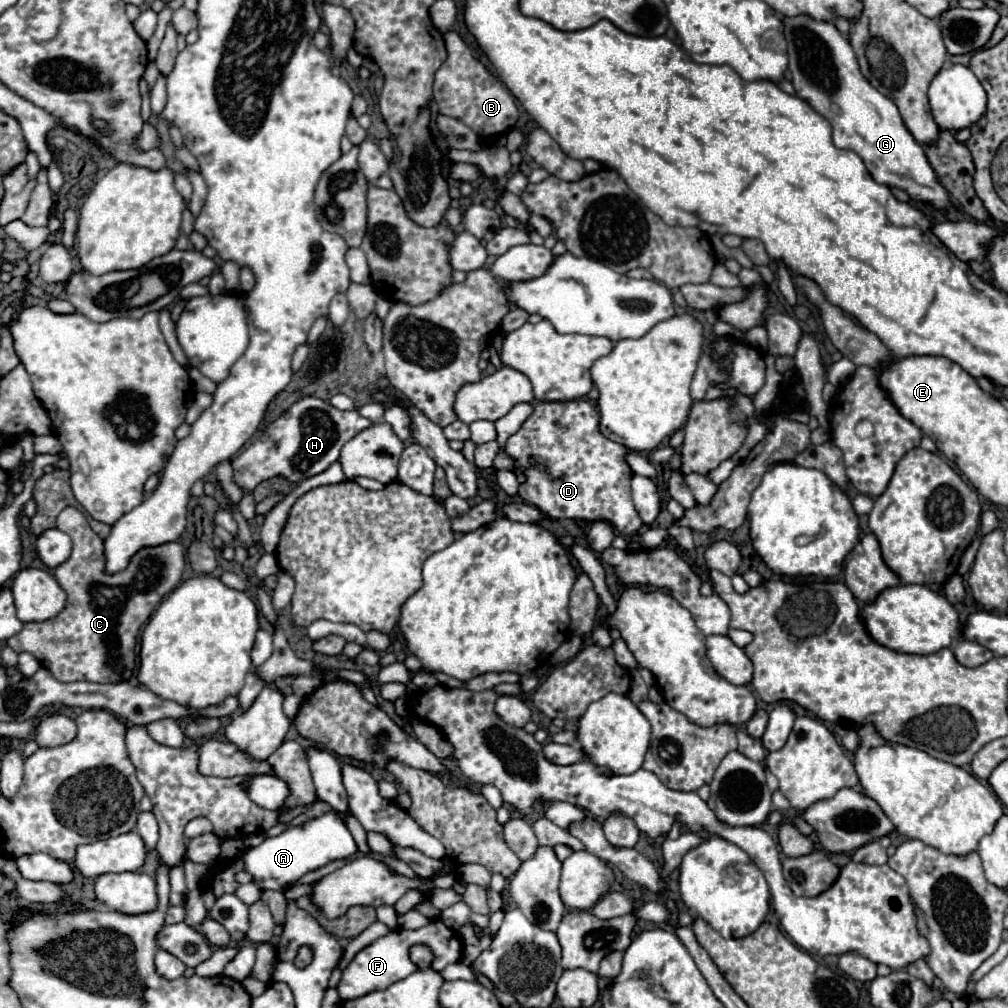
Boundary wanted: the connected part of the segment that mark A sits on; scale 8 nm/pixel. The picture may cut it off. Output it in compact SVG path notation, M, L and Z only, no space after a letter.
M334 812L324 814L320 818L312 818L306 824L298 828L290 828L282 832L280 836L266 838L260 846L244 850L242 860L246 864L246 872L254 876L254 882L262 890L278 890L286 892L290 886L294 886L306 872L312 872L316 868L326 866L328 862L348 858L358 850L352 834L344 826L342 818Z

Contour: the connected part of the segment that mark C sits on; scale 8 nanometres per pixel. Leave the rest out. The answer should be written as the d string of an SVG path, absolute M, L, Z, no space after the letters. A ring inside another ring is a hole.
M76 508L58 514L56 528L72 538L70 558L54 568L58 584L68 594L64 610L44 622L24 624L24 630L6 640L14 652L30 652L60 682L84 678L88 682L120 682L134 668L136 636L154 612L156 604L182 580L186 558L180 542L148 546L138 550L126 570L104 574L104 540L90 528L86 516Z

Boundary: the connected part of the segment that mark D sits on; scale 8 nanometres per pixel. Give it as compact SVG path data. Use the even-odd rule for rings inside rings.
M568 400L568 402L536 402L534 414L522 424L522 428L512 434L504 446L506 454L514 458L514 468L522 468L526 480L520 484L520 498L540 510L544 510L554 520L586 520L610 522L616 532L624 536L634 536L644 524L632 504L630 480L632 470L626 462L626 454L630 452L626 446L604 438L600 432L600 414L594 404L588 400Z

